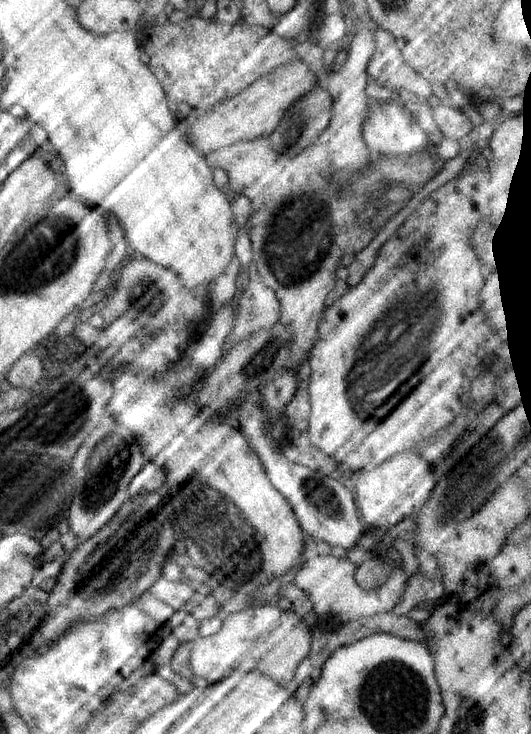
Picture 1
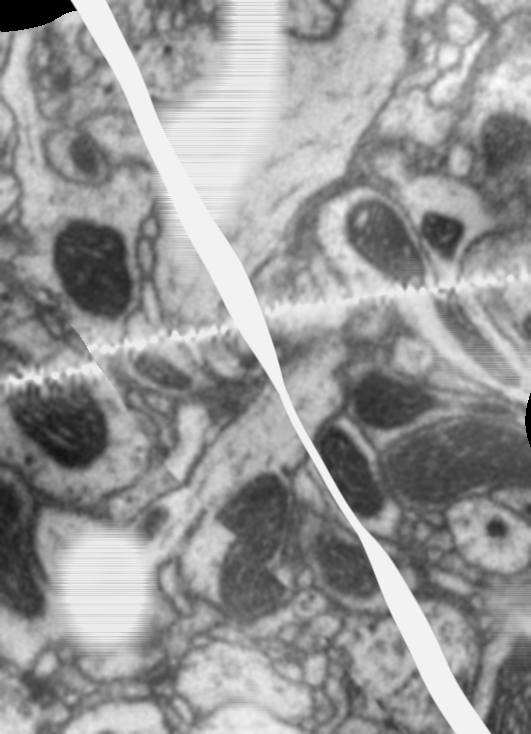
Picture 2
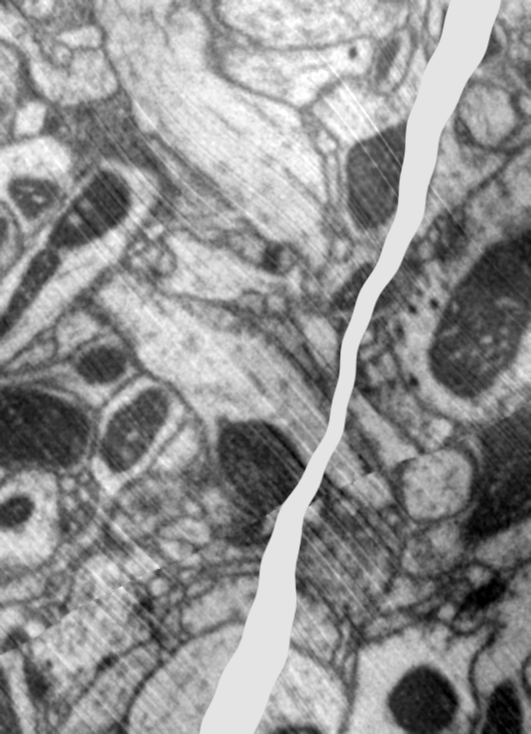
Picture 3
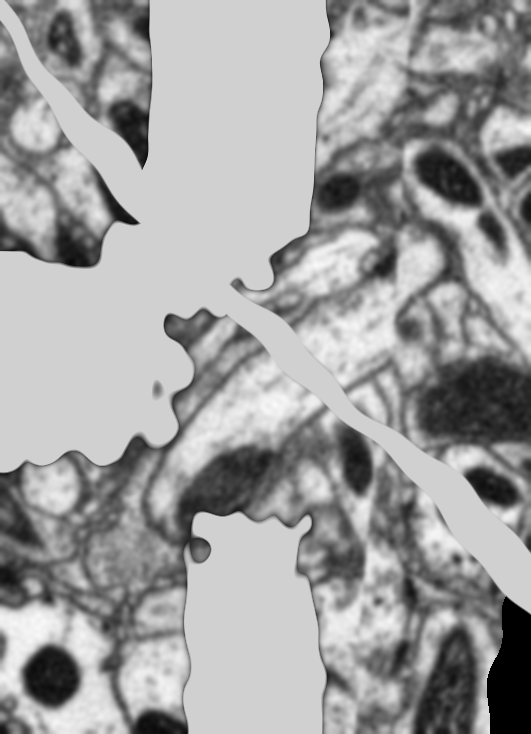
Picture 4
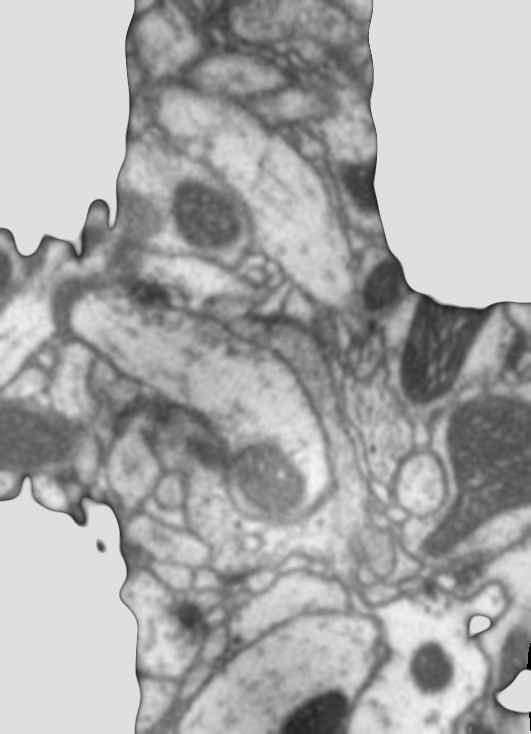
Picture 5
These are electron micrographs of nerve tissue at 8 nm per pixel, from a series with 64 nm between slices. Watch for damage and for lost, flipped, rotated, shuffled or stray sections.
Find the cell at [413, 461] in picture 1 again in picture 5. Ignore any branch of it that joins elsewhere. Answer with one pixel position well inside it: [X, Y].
[418, 487]

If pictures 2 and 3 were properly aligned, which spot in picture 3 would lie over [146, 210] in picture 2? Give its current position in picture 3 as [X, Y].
[329, 127]

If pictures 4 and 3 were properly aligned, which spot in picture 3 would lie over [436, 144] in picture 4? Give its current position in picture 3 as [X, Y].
[103, 179]

